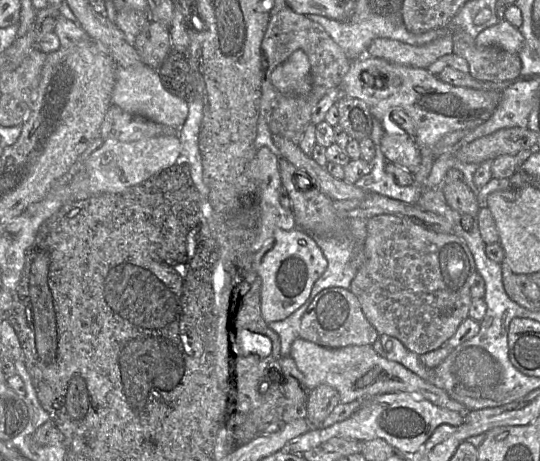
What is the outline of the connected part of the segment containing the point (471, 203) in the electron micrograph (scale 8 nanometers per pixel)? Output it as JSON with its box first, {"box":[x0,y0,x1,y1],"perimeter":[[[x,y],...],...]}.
{"box":[441,180,480,229],"perimeter":[[[463,180],[454,181],[441,187],[447,204],[462,215],[461,224],[465,229],[473,225],[473,218],[477,217],[480,206],[476,195]]]}

